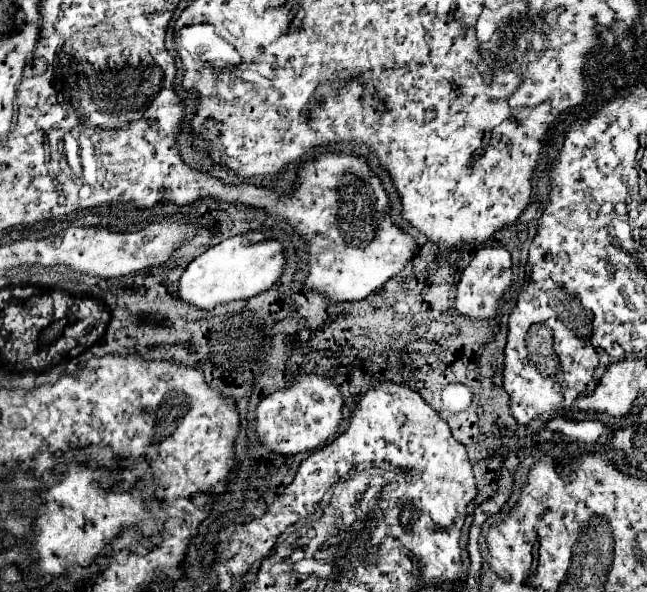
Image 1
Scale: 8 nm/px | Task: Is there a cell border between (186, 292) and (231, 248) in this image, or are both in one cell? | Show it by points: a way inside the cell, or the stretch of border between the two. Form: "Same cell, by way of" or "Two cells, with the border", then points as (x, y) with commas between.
Same cell, by way of (208, 273)

